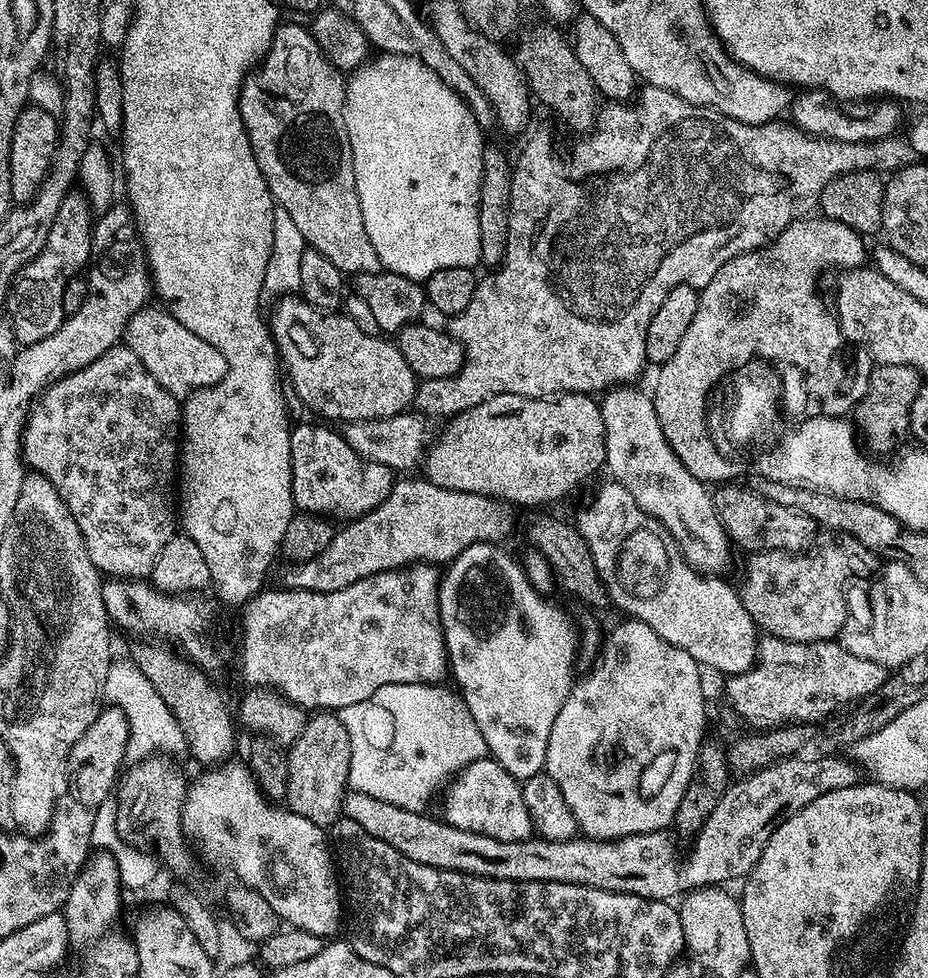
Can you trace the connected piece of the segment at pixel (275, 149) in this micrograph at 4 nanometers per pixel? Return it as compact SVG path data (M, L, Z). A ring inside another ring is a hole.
M284 22L272 35L262 66L253 68L240 85L240 121L248 132L258 170L266 178L273 201L290 214L307 247L318 250L345 274L378 272L382 265L378 254L374 254L374 246L370 246L370 234L364 229L354 182L354 162L344 117L345 87L345 73L329 62L311 31L305 25L303 28L300 24Z

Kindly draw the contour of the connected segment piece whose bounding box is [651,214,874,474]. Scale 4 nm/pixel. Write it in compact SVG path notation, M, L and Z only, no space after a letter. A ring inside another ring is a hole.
M813 214L803 220L796 220L790 226L786 226L786 230L782 230L775 240L771 241L763 250L754 252L743 252L740 256L735 256L730 262L726 262L726 266L722 266L722 270L718 270L718 274L714 274L714 278L710 278L710 282L706 287L699 289L700 301L698 302L698 310L694 310L694 319L690 321L690 326L686 330L686 334L682 334L682 342L678 342L678 350L674 350L672 357L668 359L665 364L659 365L656 376L656 392L651 393L652 405L658 414L658 422L662 426L662 434L666 434L666 442L670 442L670 446L674 450L674 454L682 462L682 466L686 466L692 472L697 474L704 474L704 471L714 463L714 451L711 438L708 433L708 422L706 413L708 410L708 397L713 395L716 383L723 381L725 377L736 371L736 368L742 366L752 353L758 353L767 357L780 357L780 360L795 361L796 364L803 364L814 366L819 370L829 368L828 376L826 372L826 380L832 384L837 384L840 389L836 392L836 408L835 411L840 414L848 414L855 409L856 405L860 403L864 392L868 389L868 378L872 374L874 367L873 361L867 357L861 356L854 361L846 360L844 358L832 358L832 342L839 341L839 325L834 315L833 309L824 305L822 297L816 293L816 275L819 274L823 268L836 268L835 270L847 270L849 268L858 268L865 263L864 260L864 244L866 244L865 237L861 236L850 226L846 226L837 220L829 220L823 214Z

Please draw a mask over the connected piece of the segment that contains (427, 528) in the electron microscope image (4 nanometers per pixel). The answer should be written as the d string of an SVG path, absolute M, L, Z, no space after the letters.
M408 478L397 479L384 501L365 516L337 527L330 546L322 554L289 563L283 587L300 588L304 592L342 590L367 576L410 564L444 566L474 544L504 542L500 540L511 534L513 509L494 497L446 490L434 486L427 478L404 479Z

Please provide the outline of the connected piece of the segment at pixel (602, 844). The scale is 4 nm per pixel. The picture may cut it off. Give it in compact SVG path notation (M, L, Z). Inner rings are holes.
M837 754L817 760L791 758L779 760L767 768L758 769L729 783L727 790L718 798L718 806L710 810L710 818L695 833L696 845L685 860L676 857L676 848L667 835L667 831L634 833L632 836L616 840L597 840L589 838L573 838L570 840L545 840L529 838L518 842L502 842L498 838L490 838L486 834L474 834L470 830L458 830L453 824L443 819L435 820L432 816L424 816L423 811L411 812L405 808L394 806L390 802L382 802L378 798L370 798L370 794L349 791L342 800L343 815L349 816L367 836L374 836L394 846L406 858L422 862L426 866L434 866L442 870L465 872L471 876L485 876L495 880L537 880L538 882L566 882L594 886L598 890L625 892L651 900L671 901L672 896L679 897L694 888L709 886L724 886L727 880L739 881L747 877L753 866L758 862L766 842L770 842L770 834L786 822L798 810L810 806L814 798L822 798L822 794L830 794L830 790L842 790L854 786L861 779L861 769L851 759L843 760L844 756Z

